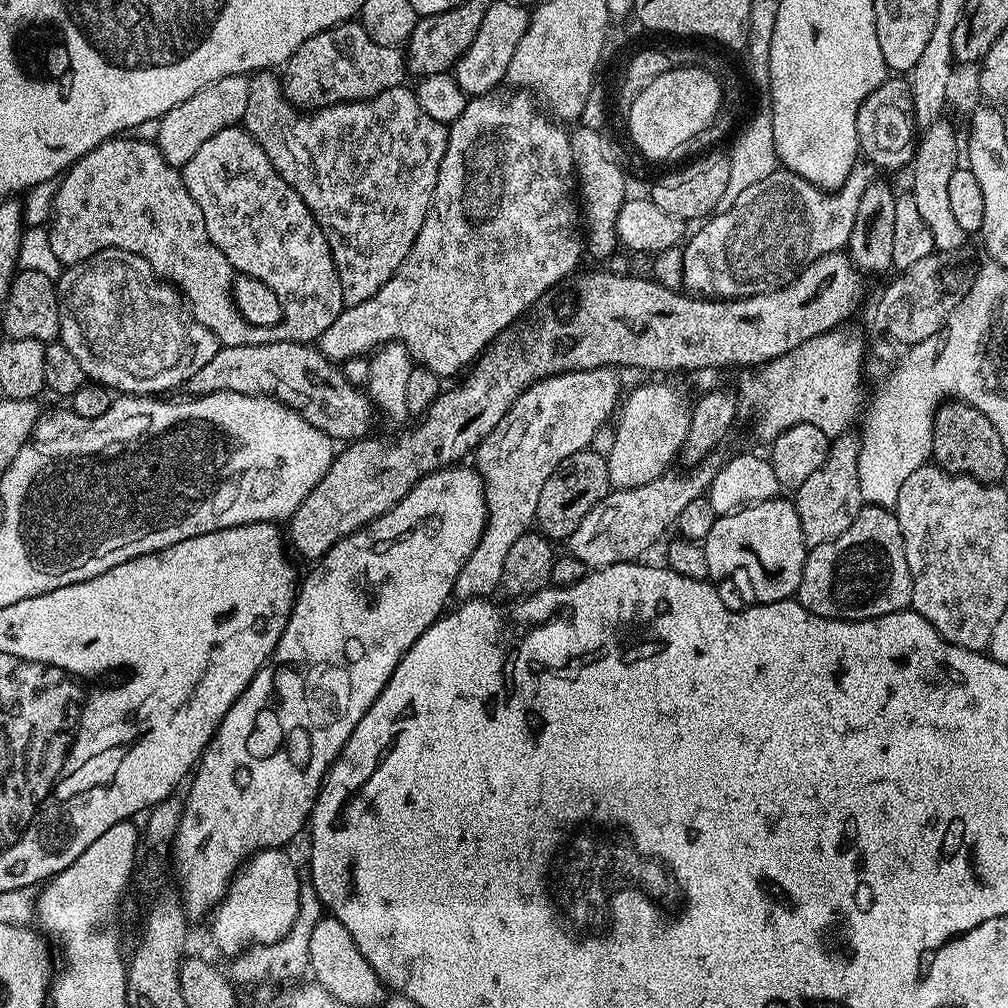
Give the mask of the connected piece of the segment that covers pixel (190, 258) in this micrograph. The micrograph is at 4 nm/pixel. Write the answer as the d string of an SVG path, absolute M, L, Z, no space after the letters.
M128 138L102 141L63 173L57 194L53 198L51 219L46 224L55 257L62 265L71 266L82 260L89 260L94 254L107 248L133 252L146 258L146 262L150 262L160 279L167 280L179 289L193 318L202 322L206 330L213 332L221 345L250 346L248 340L263 340L265 344L272 342L272 336L276 336L276 327L271 332L264 332L266 326L254 326L246 322L242 314L238 314L232 301L232 263L226 258L226 254L222 254L222 250L218 250L218 246L214 246L214 242L210 242L202 210L198 210L198 202L190 198L190 190L186 190L181 169L166 162L151 139L124 139Z

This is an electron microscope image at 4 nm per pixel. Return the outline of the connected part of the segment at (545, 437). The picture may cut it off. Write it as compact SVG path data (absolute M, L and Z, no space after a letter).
M611 367L591 368L590 370L574 370L573 372L558 372L555 376L547 376L546 379L540 380L537 384L531 384L529 388L523 392L514 402L514 406L510 406L510 410L502 418L502 422L498 422L498 426L494 426L494 430L482 443L474 453L474 467L480 474L480 481L484 484L484 501L488 504L488 521L484 527L482 538L478 542L478 546L474 546L474 554L470 554L470 558L466 558L466 562L462 566L462 570L456 579L456 591L454 593L457 601L475 600L477 598L491 597L491 592L495 588L501 587L500 579L502 578L502 566L506 563L506 553L509 552L510 546L514 546L514 542L518 542L518 538L522 538L536 523L536 511L538 510L538 498L542 495L542 486L546 486L546 478L550 478L550 474L554 474L554 470L558 470L558 466L562 462L566 462L566 458L570 458L570 454L578 454L585 451L589 447L588 444L600 432L600 427L613 419L614 413L617 411L618 405L622 400L622 392L620 396L620 380L615 376Z

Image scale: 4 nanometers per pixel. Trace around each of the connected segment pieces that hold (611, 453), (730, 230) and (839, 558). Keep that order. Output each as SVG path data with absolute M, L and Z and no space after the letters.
M644 384L629 396L627 393L615 421L612 445L606 448L612 488L646 486L669 471L673 467L672 459L681 455L691 417L690 396L688 400L687 394L672 384Z
M860 162L838 190L819 188L806 182L806 178L787 170L778 170L770 174L770 178L754 182L754 186L738 194L734 206L717 211L699 225L701 228L696 233L691 233L682 248L683 287L688 287L685 289L692 294L725 300L738 300L741 296L785 288L810 262L831 252L847 249L858 214L858 204L862 202L862 194L866 194L866 186L870 186L873 179L873 169L867 163Z
M864 506L844 534L811 549L804 558L802 582L795 599L806 610L831 620L869 620L882 614L905 611L912 602L912 579L910 566L906 566L906 550L895 511Z

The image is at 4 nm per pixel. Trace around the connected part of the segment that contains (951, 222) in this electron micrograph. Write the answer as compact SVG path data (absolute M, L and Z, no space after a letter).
M939 118L930 127L923 129L914 155L910 161L912 168L912 188L910 194L922 214L922 222L930 234L934 234L934 249L937 253L956 252L963 246L966 234L950 210L950 177L962 160L962 140L956 137L956 128L946 118Z

